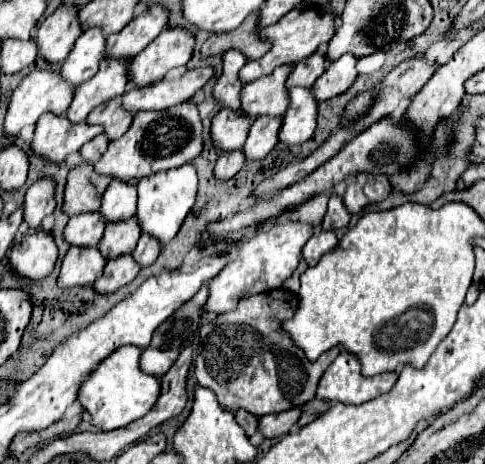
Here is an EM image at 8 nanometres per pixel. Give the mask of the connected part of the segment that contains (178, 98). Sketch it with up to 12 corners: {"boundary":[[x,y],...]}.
{"boundary":[[213,68],[187,70],[123,94],[123,108],[165,110],[189,100]]}

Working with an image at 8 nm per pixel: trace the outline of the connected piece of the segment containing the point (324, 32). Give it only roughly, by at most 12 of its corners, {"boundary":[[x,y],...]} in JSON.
{"boundary":[[295,8],[261,28],[273,50],[245,64],[243,84],[297,64],[331,40],[331,12]]}

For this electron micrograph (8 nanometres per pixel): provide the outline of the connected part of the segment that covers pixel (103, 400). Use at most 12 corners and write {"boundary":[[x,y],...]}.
{"boundary":[[117,348],[83,382],[79,402],[103,430],[145,416],[161,378],[141,348]]}

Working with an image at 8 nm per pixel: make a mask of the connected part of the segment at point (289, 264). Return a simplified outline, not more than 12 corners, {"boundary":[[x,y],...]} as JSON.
{"boundary":[[313,226],[259,230],[209,282],[205,310],[281,288]]}

